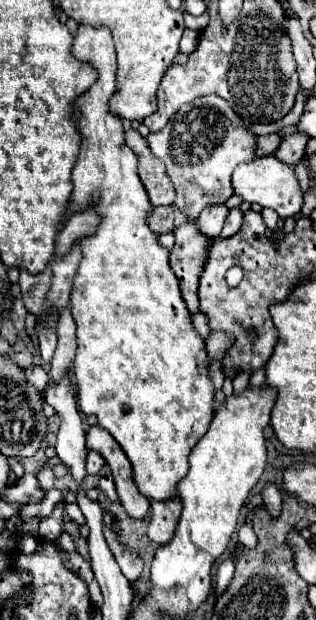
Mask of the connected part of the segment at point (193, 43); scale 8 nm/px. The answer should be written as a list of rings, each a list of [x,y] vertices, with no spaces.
[[[185,29],[183,31],[183,37],[181,37],[181,53],[189,55],[195,51],[199,43],[199,31],[193,31],[193,29]]]

